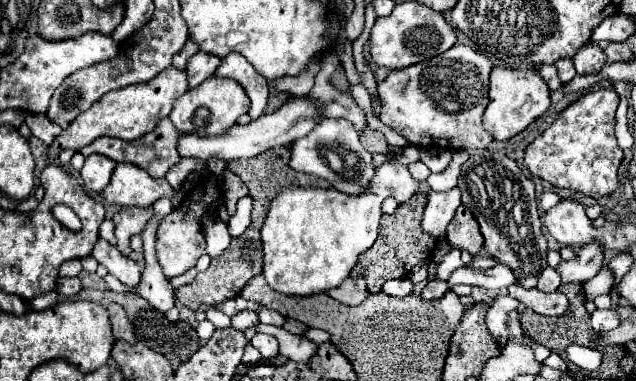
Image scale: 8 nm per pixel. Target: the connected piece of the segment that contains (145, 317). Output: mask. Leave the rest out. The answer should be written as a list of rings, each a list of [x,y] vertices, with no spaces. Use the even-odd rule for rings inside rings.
[[[155,308],[139,310],[139,314],[133,318],[133,328],[139,342],[167,356],[167,360],[173,364],[187,362],[199,348],[199,338],[191,324],[183,320],[169,322],[165,314]]]

